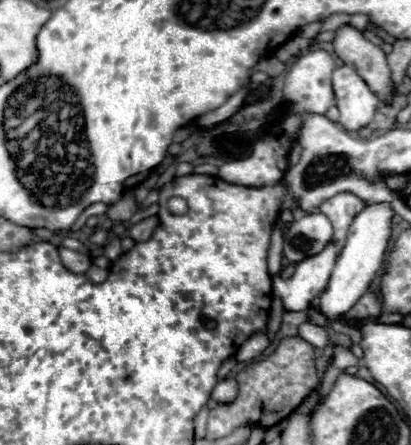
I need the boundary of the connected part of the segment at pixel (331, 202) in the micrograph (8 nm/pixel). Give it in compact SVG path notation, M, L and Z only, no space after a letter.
M338 193L320 205L320 213L324 213L334 227L334 239L338 245L344 245L346 231L354 219L354 215L362 207L364 207L364 201L352 193Z

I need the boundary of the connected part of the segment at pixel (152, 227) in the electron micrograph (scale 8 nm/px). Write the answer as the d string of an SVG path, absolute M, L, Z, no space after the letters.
M152 215L152 217L146 217L142 219L140 223L136 223L132 229L130 229L130 237L134 241L146 241L150 239L150 235L156 231L158 227L158 215Z

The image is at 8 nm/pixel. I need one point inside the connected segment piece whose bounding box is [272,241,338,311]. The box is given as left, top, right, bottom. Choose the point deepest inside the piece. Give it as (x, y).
(311, 276)

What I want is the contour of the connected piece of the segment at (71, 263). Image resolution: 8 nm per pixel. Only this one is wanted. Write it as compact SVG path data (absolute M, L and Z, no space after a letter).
M60 247L60 259L62 259L64 267L72 273L86 273L86 269L90 267L90 257L88 255L76 253L76 251L66 249L66 247Z

